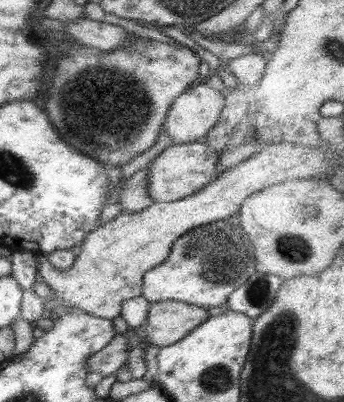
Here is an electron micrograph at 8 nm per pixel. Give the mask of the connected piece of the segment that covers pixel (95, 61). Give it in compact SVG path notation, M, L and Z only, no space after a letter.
M133 38L131 45L111 51L97 50L71 39L63 57L55 61L53 77L45 89L43 109L57 135L75 151L101 161L107 169L123 166L155 145L174 99L199 79L201 54L199 46L191 48L148 38Z

